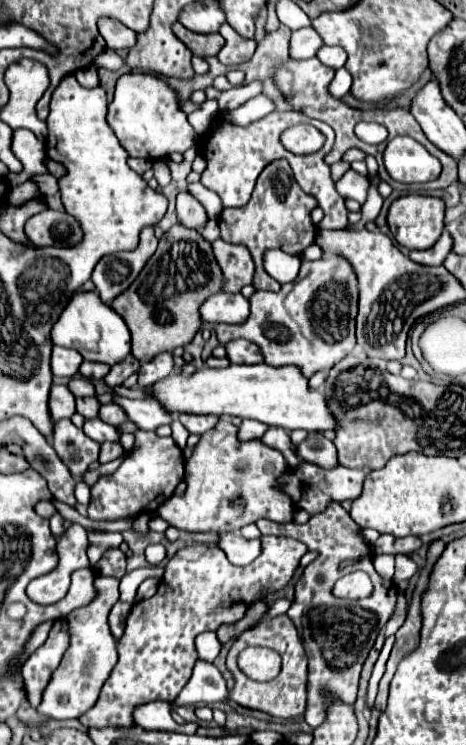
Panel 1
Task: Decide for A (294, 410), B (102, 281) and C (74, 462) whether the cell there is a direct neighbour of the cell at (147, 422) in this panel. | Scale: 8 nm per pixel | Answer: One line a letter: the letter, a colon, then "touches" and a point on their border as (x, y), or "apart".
A: touches (163, 405)
B: apart
C: apart

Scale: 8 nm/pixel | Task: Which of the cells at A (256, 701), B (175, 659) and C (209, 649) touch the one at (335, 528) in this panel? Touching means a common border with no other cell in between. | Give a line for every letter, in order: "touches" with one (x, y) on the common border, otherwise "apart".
A: touches (306, 657)
B: touches (288, 537)
C: apart

